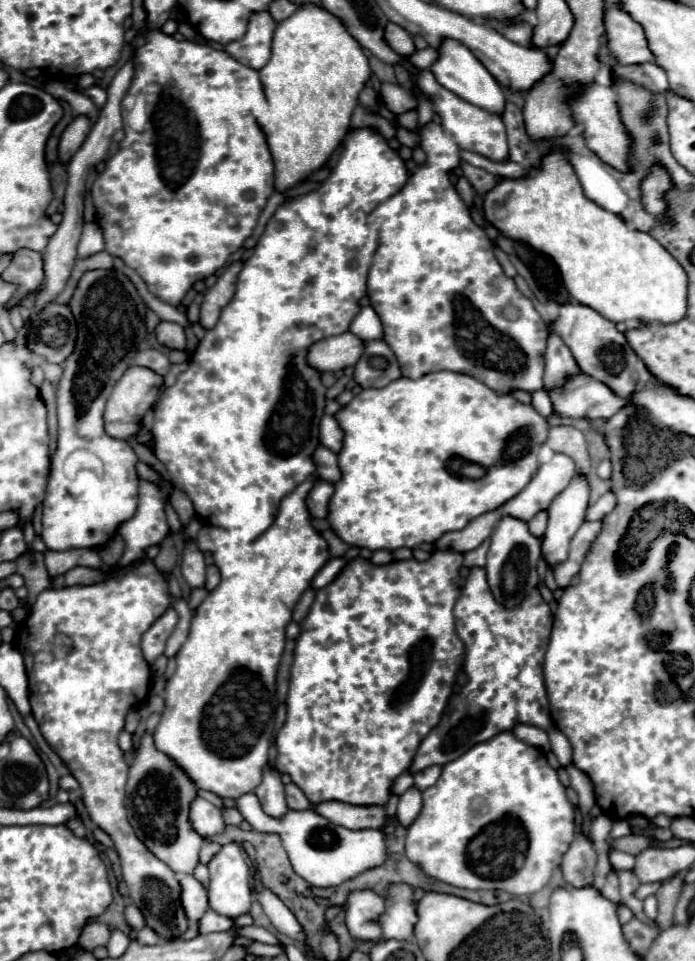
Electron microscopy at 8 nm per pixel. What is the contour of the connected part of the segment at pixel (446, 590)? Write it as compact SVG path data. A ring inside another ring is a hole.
M434 549L428 561L416 561L416 559L406 559L406 561L392 561L388 565L374 565L368 559L352 559L346 563L346 567L340 571L340 575L326 587L316 591L314 603L300 623L300 635L296 639L296 649L294 649L294 663L290 667L290 687L288 687L288 697L286 697L286 721L282 729L278 731L276 737L276 769L280 773L290 775L292 783L296 783L308 801L312 805L324 803L324 801L342 801L342 803L352 803L352 805L386 805L390 797L390 787L398 775L402 775L410 763L412 757L422 743L422 739L438 725L444 707L448 705L452 693L454 693L454 683L456 683L456 673L462 667L464 661L464 643L456 635L454 627L454 603L460 595L460 569L462 569L462 553L454 549Z

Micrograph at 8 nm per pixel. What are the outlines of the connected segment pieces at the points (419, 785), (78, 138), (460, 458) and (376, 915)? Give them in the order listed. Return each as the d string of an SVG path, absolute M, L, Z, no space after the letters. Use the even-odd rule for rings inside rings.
M434 765L434 767L428 767L428 769L420 771L420 773L416 773L416 775L414 775L414 787L416 787L416 789L420 789L420 791L424 791L424 789L432 787L432 785L438 781L440 771L442 771L442 767Z
M78 115L66 127L66 131L60 137L60 147L58 147L58 153L60 153L62 163L68 163L70 157L80 149L80 145L84 143L88 131L90 131L90 119L86 115Z
M436 371L436 373L428 373L420 379L400 377L382 389L364 389L350 401L350 405L342 407L334 417L340 425L340 429L344 431L342 449L338 453L338 467L342 471L342 477L340 477L340 481L334 483L334 495L328 505L328 523L342 541L346 541L348 545L354 545L354 547L366 547L370 551L376 551L376 549L394 551L398 547L414 549L422 543L434 543L444 533L464 529L478 515L492 511L492 509L500 507L502 503L506 503L508 499L516 497L530 483L532 475L536 473L538 451L548 437L548 421L532 405L524 405L524 403L516 401L512 395L498 395L496 391L492 391L490 387L480 383L478 379L464 375L464 373L454 373L454 371ZM468 465L480 467L482 475L478 479L466 477L464 471Z
M372 891L352 893L346 905L346 925L352 937L376 941L382 937L380 917L386 911L386 903Z

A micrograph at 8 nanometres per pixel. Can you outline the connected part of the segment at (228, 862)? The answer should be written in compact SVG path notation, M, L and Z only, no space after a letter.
M224 845L208 863L210 885L208 903L220 915L236 917L248 913L252 903L250 869L244 859L242 847Z

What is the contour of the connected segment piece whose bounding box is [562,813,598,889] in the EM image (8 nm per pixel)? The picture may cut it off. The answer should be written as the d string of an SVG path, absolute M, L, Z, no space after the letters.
M576 813L576 837L562 859L564 879L570 887L576 887L576 889L594 885L594 867L598 861L598 855L592 843L580 833L580 823L582 823L582 817L580 813Z

